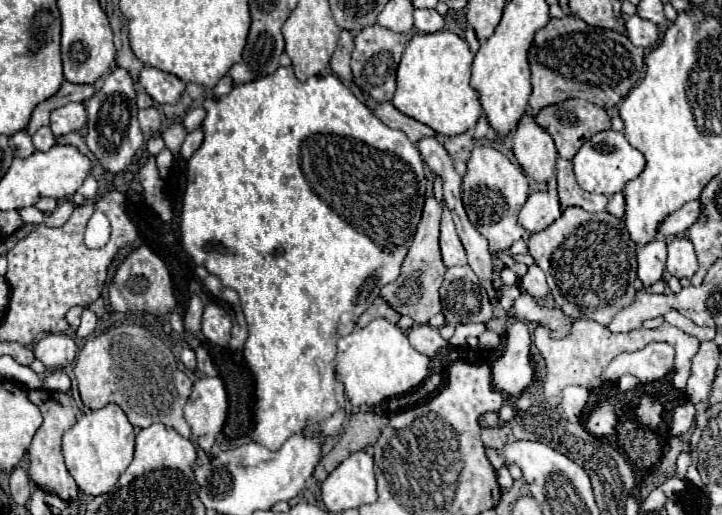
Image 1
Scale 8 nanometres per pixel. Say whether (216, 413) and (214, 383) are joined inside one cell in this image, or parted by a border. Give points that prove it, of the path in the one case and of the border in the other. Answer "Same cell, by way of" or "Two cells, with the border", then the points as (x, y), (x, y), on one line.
Same cell, by way of (219, 398)

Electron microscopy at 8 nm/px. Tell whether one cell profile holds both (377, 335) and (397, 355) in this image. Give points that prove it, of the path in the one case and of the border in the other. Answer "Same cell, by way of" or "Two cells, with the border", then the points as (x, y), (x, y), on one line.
Same cell, by way of (388, 346)

